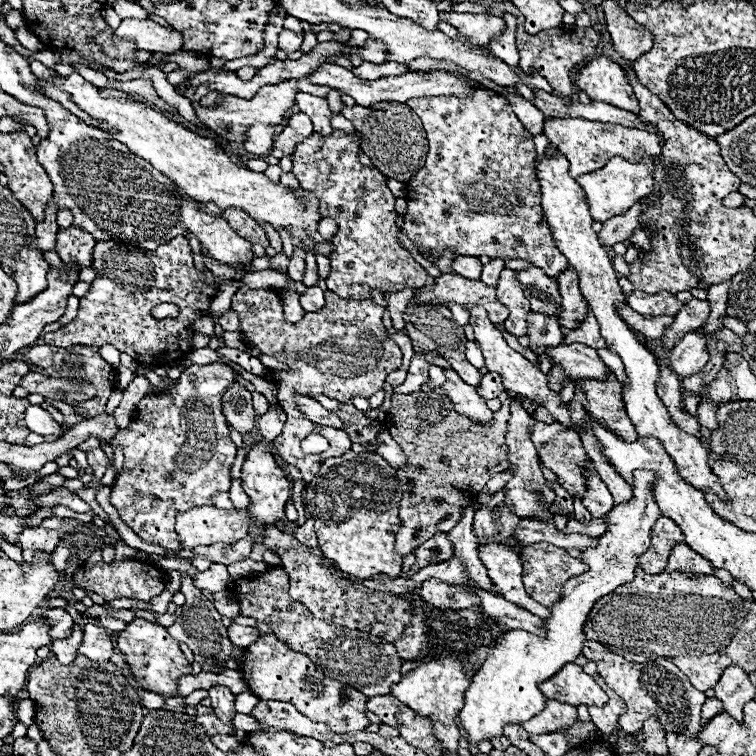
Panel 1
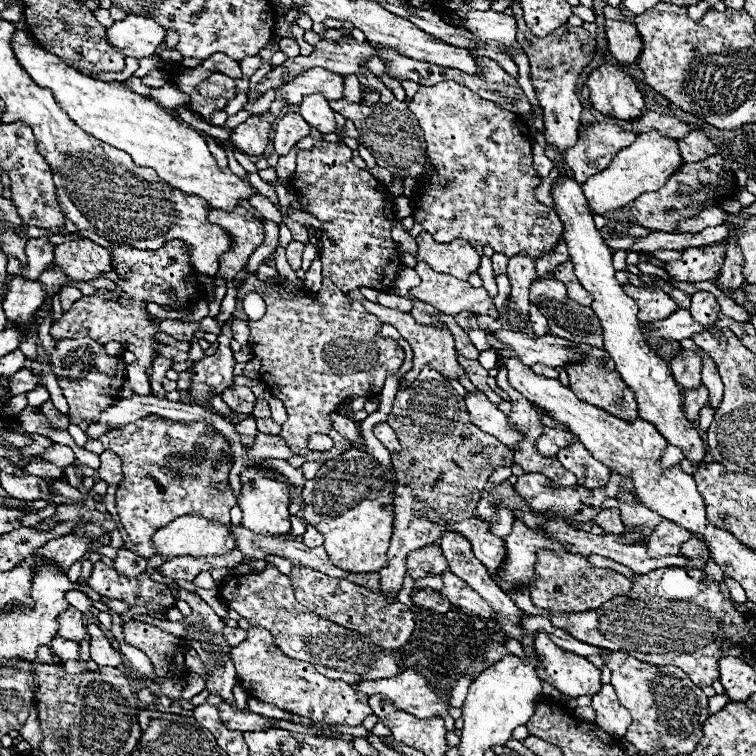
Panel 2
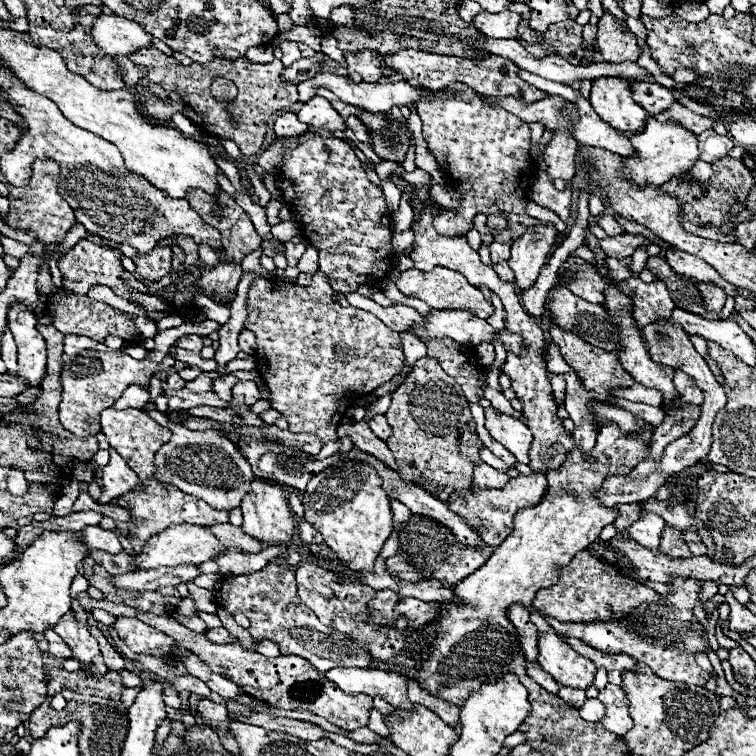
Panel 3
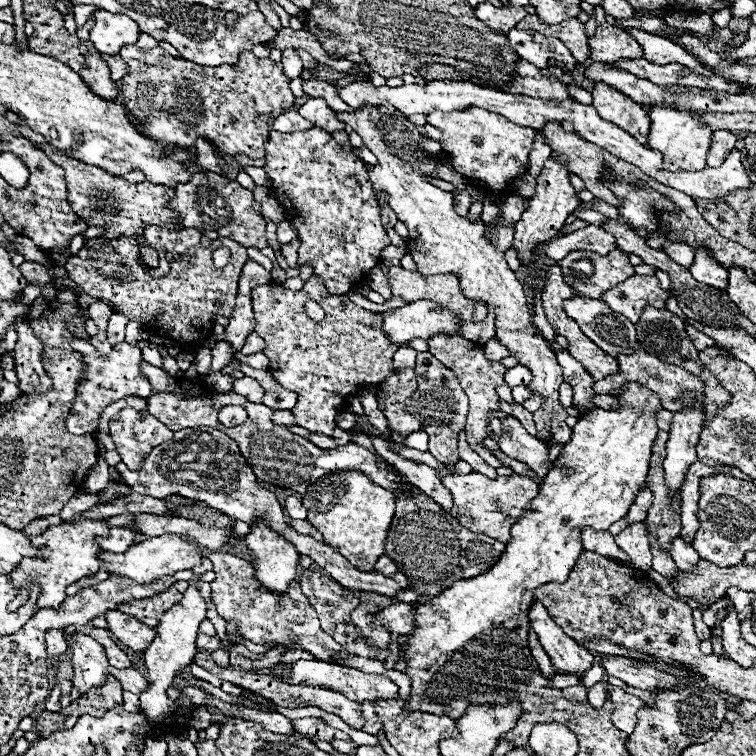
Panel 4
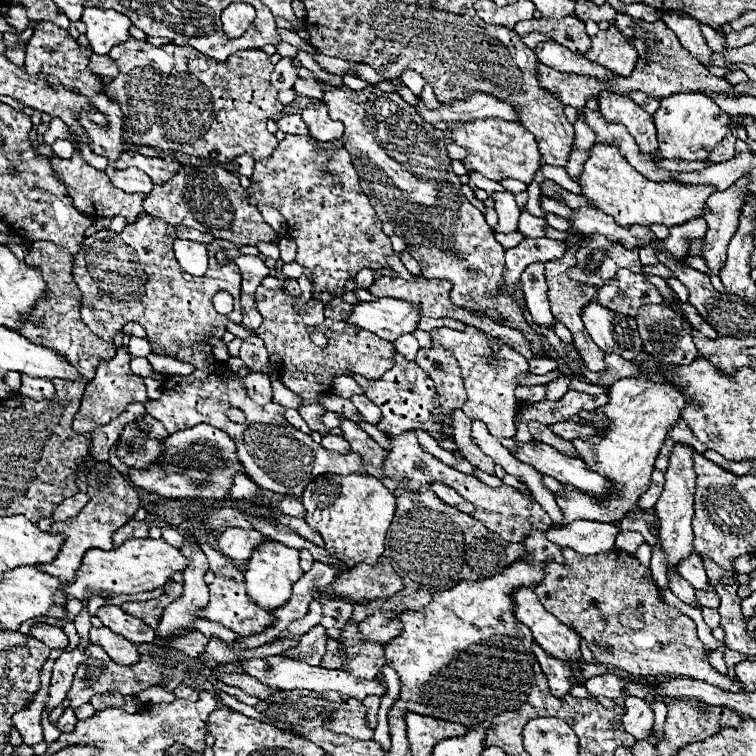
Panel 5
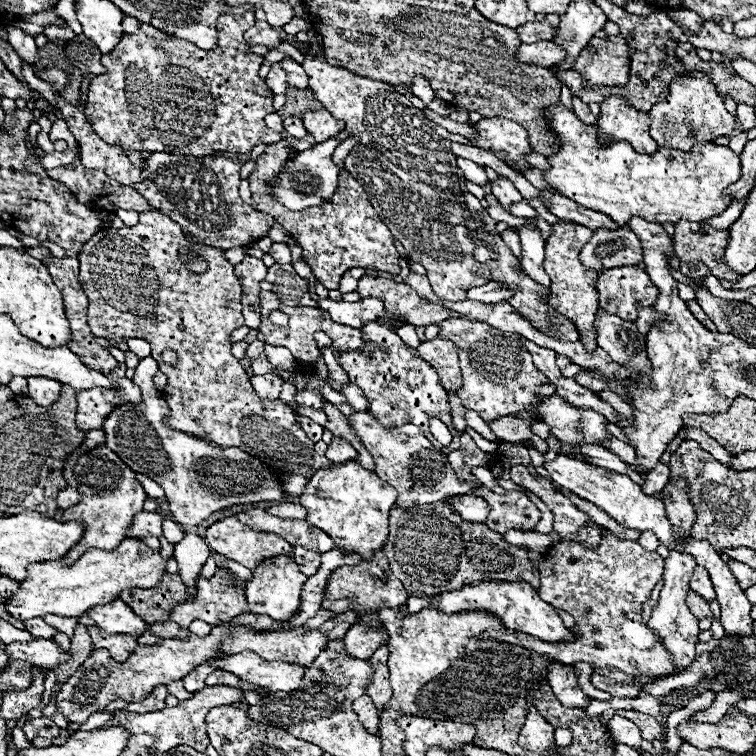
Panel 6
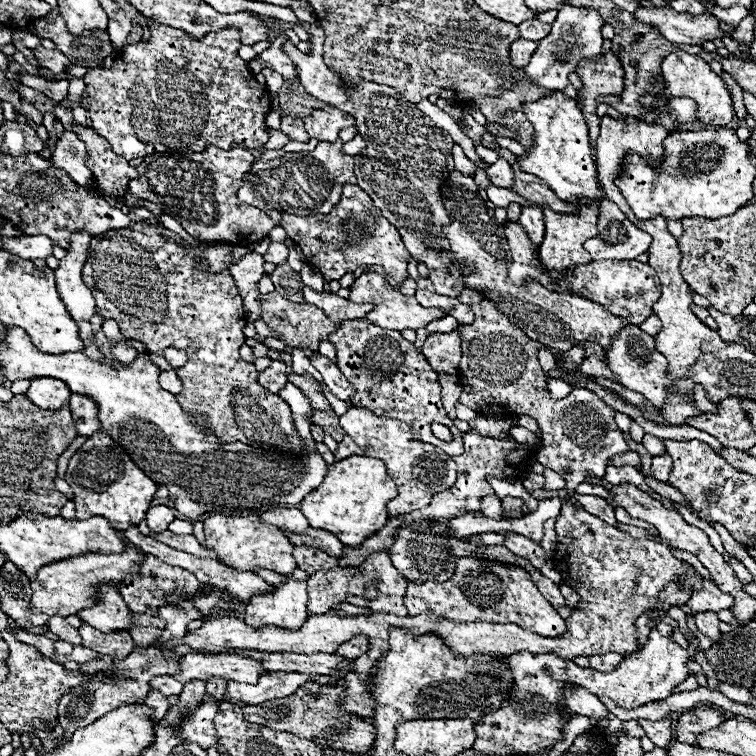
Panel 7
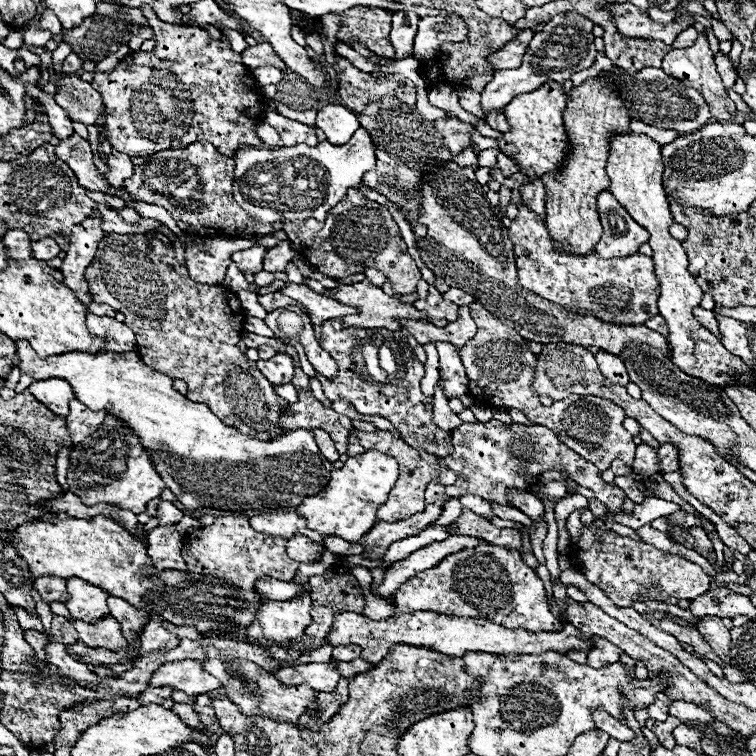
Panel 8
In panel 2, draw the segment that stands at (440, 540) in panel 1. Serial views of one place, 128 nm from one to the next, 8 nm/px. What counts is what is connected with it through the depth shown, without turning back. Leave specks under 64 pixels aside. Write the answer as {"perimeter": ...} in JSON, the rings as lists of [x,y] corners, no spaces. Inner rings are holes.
{"perimeter":[[[436,544],[434,546],[424,546],[420,550],[414,550],[406,558],[406,572],[414,580],[426,578],[426,576],[430,576],[434,572],[440,574],[446,568],[448,568],[448,560],[442,556],[442,550]]]}

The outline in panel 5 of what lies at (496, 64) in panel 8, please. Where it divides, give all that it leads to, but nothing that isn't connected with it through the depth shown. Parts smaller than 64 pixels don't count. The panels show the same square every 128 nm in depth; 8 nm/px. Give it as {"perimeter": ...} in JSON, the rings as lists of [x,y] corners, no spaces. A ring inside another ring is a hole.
{"perimeter":[[[546,40],[540,46],[534,48],[534,54],[538,56],[540,64],[546,64],[550,68],[556,68],[560,72],[574,72],[574,74],[584,74],[584,76],[598,76],[598,78],[610,78],[614,74],[606,72],[604,68],[598,68],[598,64],[590,64],[580,54],[570,52],[568,48],[560,46],[554,40]]]}

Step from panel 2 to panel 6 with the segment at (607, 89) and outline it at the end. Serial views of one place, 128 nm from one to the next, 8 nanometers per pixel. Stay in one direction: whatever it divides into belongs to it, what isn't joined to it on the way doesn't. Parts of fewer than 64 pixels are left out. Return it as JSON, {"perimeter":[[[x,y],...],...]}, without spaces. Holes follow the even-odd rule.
{"perimeter":[[[620,96],[606,98],[600,108],[602,112],[596,124],[600,134],[598,144],[602,144],[602,138],[610,138],[616,142],[630,142],[632,148],[642,154],[654,154],[658,150],[656,140],[648,132],[650,116],[646,112],[630,108],[630,104],[626,104],[626,100],[622,100]]]}

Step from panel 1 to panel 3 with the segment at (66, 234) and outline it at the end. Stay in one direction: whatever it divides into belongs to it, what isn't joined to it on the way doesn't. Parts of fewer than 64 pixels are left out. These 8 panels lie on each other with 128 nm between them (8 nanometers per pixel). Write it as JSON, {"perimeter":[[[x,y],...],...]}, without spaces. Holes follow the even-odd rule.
{"perimeter":[[[80,240],[74,248],[70,248],[70,252],[66,256],[60,258],[58,266],[62,270],[62,278],[64,278],[64,290],[68,294],[86,294],[94,284],[102,284],[102,286],[110,286],[112,292],[116,296],[122,296],[126,298],[128,302],[134,302],[134,294],[140,294],[136,288],[128,286],[124,280],[122,280],[122,274],[126,272],[122,262],[122,252],[118,248],[110,248],[110,246],[100,246],[100,244],[94,244],[90,240]]]}

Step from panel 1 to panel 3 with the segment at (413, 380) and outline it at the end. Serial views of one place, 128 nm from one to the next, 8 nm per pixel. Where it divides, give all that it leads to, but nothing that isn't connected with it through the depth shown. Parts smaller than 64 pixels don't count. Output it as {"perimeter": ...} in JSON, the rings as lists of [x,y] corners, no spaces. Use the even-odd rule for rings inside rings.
{"perimeter":[[[352,292],[346,298],[356,308],[362,308],[362,310],[378,316],[388,328],[398,330],[398,332],[406,332],[406,328],[410,328],[410,324],[420,320],[420,314],[410,306],[402,306],[402,304],[398,304],[398,306],[380,306],[374,300],[360,296],[358,292]],[[424,340],[428,354],[434,356],[444,372],[452,376],[464,390],[468,402],[478,404],[484,396],[484,384],[490,374],[490,368],[478,362],[478,356],[472,346],[458,344],[454,340]]]}

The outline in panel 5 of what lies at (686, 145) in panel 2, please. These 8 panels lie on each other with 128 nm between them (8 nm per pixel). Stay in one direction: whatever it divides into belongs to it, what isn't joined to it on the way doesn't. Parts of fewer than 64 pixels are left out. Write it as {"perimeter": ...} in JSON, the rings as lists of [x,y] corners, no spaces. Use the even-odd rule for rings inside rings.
{"perimeter":[[[732,134],[724,136],[724,140],[718,142],[718,146],[710,152],[710,160],[714,160],[714,162],[730,160],[734,156],[734,142],[736,142],[736,136],[732,136]]]}

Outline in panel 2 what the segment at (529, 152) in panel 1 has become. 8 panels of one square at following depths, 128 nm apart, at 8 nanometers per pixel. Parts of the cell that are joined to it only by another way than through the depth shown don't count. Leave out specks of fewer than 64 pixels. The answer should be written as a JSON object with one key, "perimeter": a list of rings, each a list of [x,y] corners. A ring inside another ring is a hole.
{"perimeter":[[[454,80],[420,88],[408,108],[420,122],[428,144],[426,154],[434,164],[428,186],[418,188],[412,196],[414,218],[434,240],[450,242],[462,238],[482,246],[490,244],[494,252],[506,256],[534,252],[538,258],[560,240],[564,228],[558,214],[534,196],[540,176],[532,168],[530,130],[518,114],[482,100]]]}

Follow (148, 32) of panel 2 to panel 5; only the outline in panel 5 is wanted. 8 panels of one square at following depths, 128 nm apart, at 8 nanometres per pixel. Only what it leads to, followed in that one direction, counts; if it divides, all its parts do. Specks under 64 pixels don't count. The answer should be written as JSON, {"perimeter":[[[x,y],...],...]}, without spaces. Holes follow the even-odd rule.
{"perimeter":[[[84,6],[82,18],[86,24],[86,36],[90,46],[96,54],[108,54],[112,46],[120,44],[128,38],[128,28],[132,22],[128,16],[112,10],[112,8],[98,8],[98,6]]]}

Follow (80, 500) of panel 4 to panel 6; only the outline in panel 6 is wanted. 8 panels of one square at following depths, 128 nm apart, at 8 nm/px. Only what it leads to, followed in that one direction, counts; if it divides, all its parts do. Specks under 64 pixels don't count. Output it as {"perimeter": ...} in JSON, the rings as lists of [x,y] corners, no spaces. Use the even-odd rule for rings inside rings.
{"perimeter":[[[64,488],[64,490],[60,490],[60,494],[58,494],[58,506],[60,506],[62,510],[74,506],[76,500],[80,500],[80,496],[78,496],[78,492],[76,492],[74,488]]]}

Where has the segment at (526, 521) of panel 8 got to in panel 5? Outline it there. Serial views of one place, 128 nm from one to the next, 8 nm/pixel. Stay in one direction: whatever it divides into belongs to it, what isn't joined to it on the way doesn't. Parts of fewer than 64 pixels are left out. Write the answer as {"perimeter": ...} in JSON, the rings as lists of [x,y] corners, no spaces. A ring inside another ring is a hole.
{"perimeter":[[[434,482],[432,484],[432,492],[434,494],[438,494],[446,504],[450,504],[450,506],[454,506],[454,508],[458,508],[458,510],[462,510],[462,512],[466,512],[466,514],[474,514],[474,506],[472,504],[468,504],[466,500],[462,500],[452,488],[446,488],[444,484],[438,484],[438,482]]]}

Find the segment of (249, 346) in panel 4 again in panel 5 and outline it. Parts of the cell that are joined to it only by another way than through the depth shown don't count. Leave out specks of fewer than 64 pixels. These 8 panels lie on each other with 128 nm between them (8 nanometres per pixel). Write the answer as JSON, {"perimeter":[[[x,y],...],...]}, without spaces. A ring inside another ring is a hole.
{"perimeter":[[[250,336],[242,342],[240,358],[250,368],[250,372],[270,372],[270,376],[278,376],[276,370],[264,370],[270,366],[268,350],[264,348],[264,342],[258,336]]]}

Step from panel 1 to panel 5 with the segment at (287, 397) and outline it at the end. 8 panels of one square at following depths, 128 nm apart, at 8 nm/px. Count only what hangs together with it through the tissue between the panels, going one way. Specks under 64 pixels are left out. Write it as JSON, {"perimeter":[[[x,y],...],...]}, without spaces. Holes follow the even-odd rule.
{"perimeter":[[[260,286],[256,290],[256,306],[258,306],[264,322],[256,330],[256,334],[264,340],[268,352],[282,356],[284,364],[280,368],[280,378],[282,378],[284,386],[304,398],[302,406],[298,408],[300,416],[308,422],[308,426],[314,432],[326,434],[328,428],[322,426],[322,422],[320,422],[320,416],[326,410],[316,402],[316,396],[328,394],[332,390],[332,378],[336,374],[352,374],[354,372],[364,378],[376,380],[390,368],[392,356],[394,356],[394,346],[392,346],[392,342],[378,338],[372,332],[366,332],[362,328],[350,328],[350,324],[346,324],[346,316],[350,312],[352,304],[346,304],[340,298],[326,304],[324,322],[318,326],[306,326],[302,322],[302,316],[294,310],[296,302],[298,302],[298,298],[288,298],[282,290],[268,290],[268,288]],[[314,330],[320,330],[328,338],[326,348],[318,348],[316,344],[312,344],[310,334]]]}

